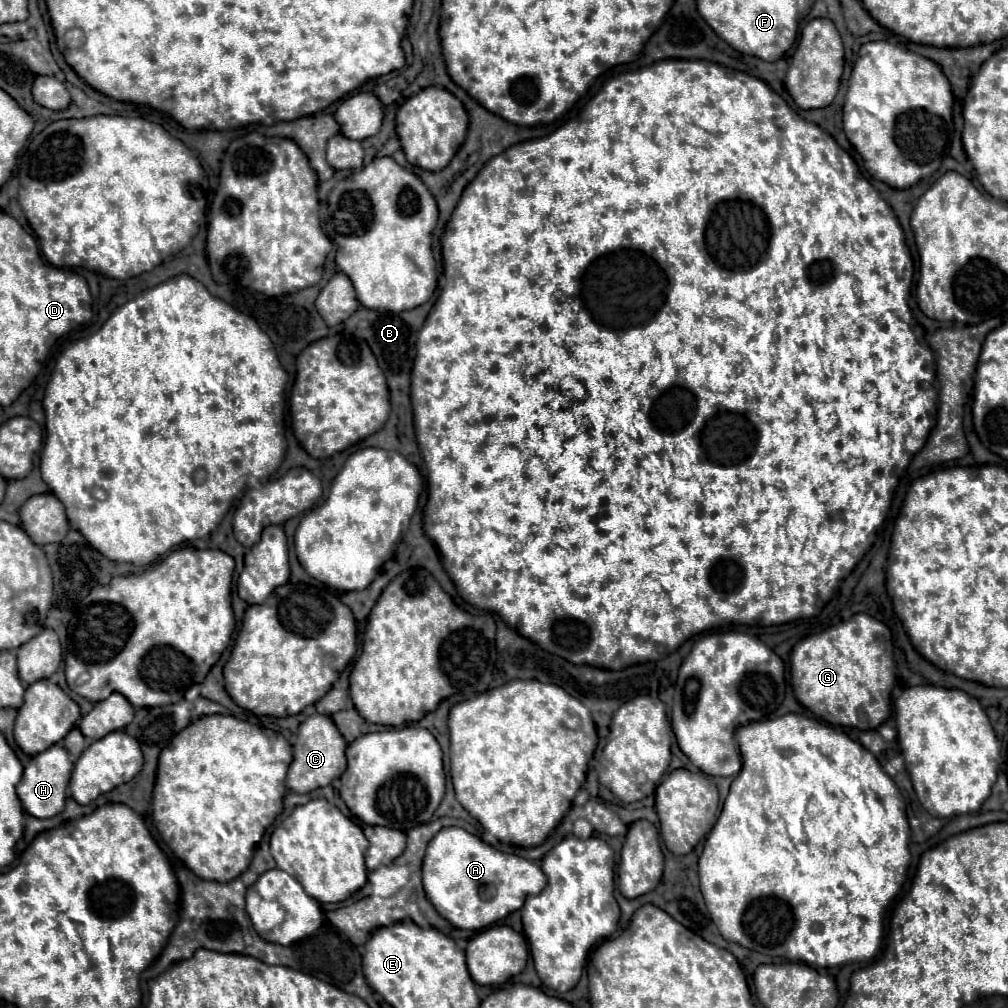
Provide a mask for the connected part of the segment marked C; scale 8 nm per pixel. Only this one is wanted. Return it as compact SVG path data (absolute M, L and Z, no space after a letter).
M313 714L305 718L299 726L297 742L293 746L293 762L287 772L287 786L297 794L307 794L315 788L329 786L345 772L345 748L347 742L329 716Z

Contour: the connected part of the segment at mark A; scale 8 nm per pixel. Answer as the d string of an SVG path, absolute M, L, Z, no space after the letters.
M449 826L429 842L423 860L423 888L435 910L455 928L483 930L519 910L527 896L545 888L545 874L537 862L503 854L463 828Z

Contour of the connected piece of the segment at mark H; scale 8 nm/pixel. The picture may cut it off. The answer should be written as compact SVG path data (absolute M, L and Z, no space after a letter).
M55 744L49 750L33 756L23 772L21 782L17 784L17 796L23 802L25 812L29 812L35 818L53 818L59 812L63 812L71 772L73 772L73 762L69 760L67 750L61 744Z

